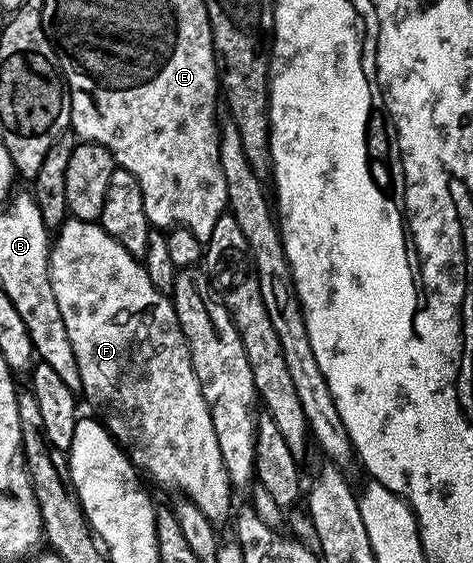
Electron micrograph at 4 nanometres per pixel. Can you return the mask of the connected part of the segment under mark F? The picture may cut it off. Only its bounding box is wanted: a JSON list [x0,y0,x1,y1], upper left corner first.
[49,216,233,523]

